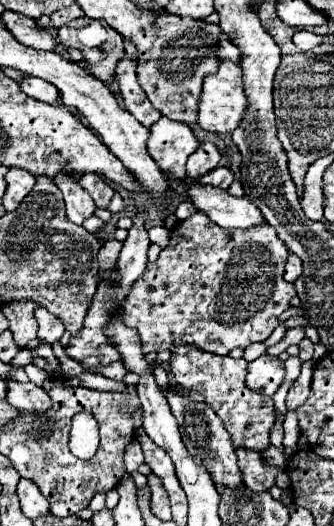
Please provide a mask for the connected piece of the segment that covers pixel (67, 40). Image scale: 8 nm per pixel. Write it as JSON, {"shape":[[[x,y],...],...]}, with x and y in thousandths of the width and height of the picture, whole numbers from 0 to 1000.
{"shape":[[[240,32],[240,36],[222,36],[216,44],[180,51],[174,55],[174,74],[192,89],[240,93],[240,101],[251,105],[251,120],[257,120],[263,135],[287,150],[299,150],[305,158],[329,158],[329,154],[347,150],[347,124],[371,108],[371,74],[329,48],[317,48],[311,40],[293,40],[293,36]]]}

